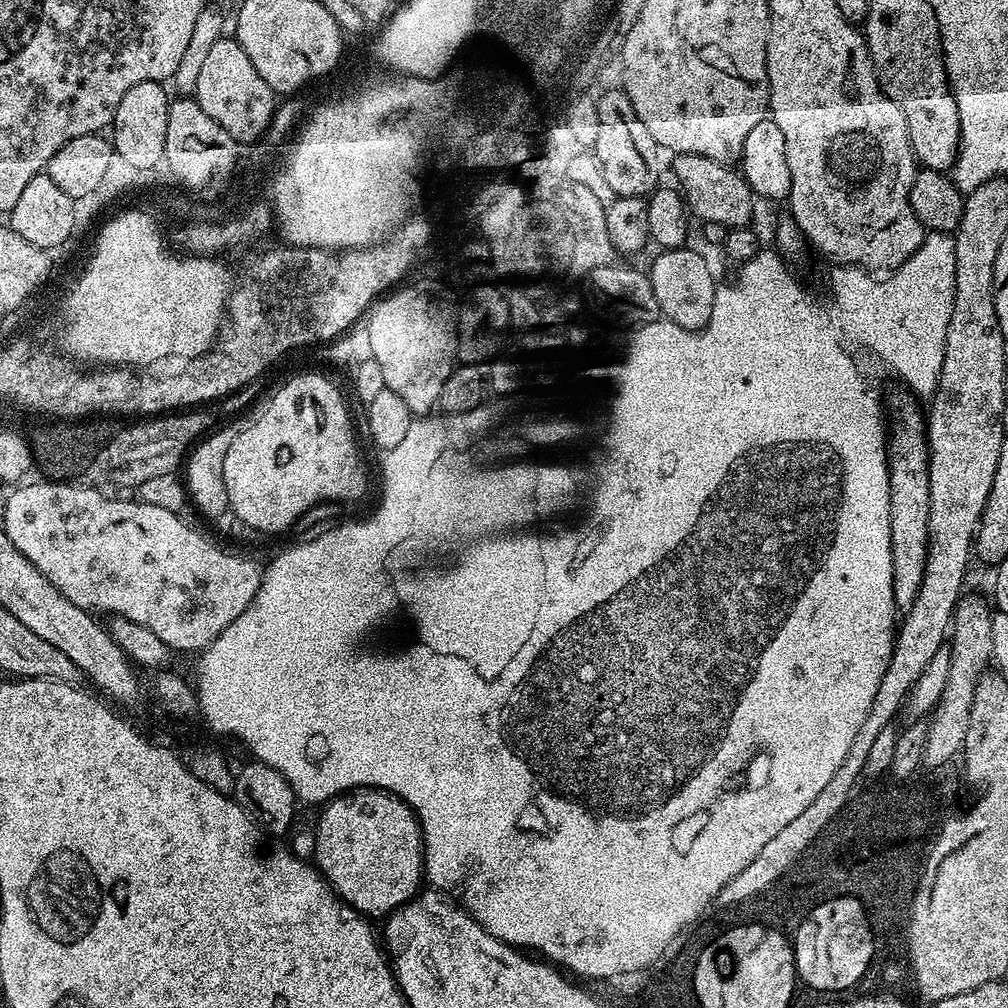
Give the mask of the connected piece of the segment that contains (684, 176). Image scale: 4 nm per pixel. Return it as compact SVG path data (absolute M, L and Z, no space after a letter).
M698 154L677 155L673 160L675 183L682 193L688 211L700 222L718 222L729 230L747 228L752 220L754 193L746 178L735 167L702 158Z

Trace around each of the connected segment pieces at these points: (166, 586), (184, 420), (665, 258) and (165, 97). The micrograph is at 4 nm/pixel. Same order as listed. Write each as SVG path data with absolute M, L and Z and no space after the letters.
M21 483L7 493L2 530L74 606L93 614L108 612L109 617L128 618L158 634L158 638L177 653L196 654L208 648L210 642L250 606L254 594L258 594L261 565L256 565L248 556L219 548L198 529L191 528L189 521L170 514L170 510L162 510L162 506L141 504L136 498L111 500L103 496L103 491L77 484L28 483Z
M186 410L144 418L144 428L133 426L132 432L124 432L124 436L120 436L120 440L116 440L116 444L112 444L96 464L92 464L92 476L96 476L104 488L120 486L131 489L147 479L174 474L183 465L189 450L211 427L209 416L202 412L205 411Z
M692 246L666 248L655 253L652 268L647 269L650 282L654 286L654 296L658 298L663 319L672 320L683 328L707 328L710 314L716 311L716 289L718 281L712 277L708 260Z
M158 80L138 82L138 86L122 94L122 102L118 102L118 110L110 125L110 139L116 148L119 162L143 170L157 165L164 157L169 103L169 89Z

